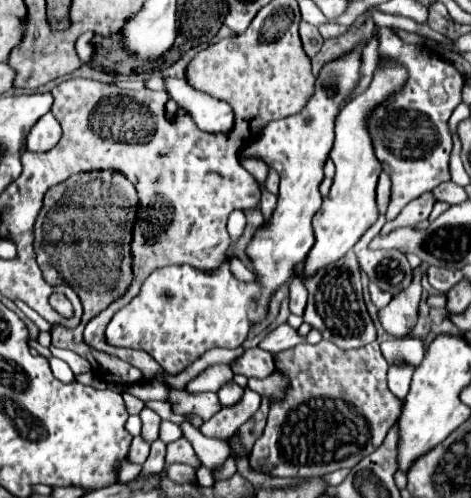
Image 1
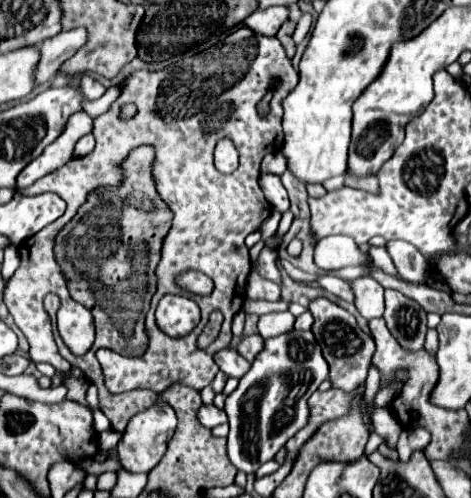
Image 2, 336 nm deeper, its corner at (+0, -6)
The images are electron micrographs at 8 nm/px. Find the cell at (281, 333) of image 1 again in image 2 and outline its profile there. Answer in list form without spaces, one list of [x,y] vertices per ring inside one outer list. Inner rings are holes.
[[[249,335],[249,337],[243,337],[243,339],[239,341],[237,351],[239,351],[239,355],[245,357],[247,361],[253,361],[255,355],[257,355],[259,351],[263,351],[263,343],[265,343],[265,341],[263,341],[261,335]]]

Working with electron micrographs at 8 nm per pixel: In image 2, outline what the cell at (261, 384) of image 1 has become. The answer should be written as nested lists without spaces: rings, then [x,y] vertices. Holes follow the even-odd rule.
[[[289,331],[271,339],[265,339],[265,349],[255,357],[251,363],[251,369],[239,379],[239,387],[227,397],[225,401],[225,413],[229,415],[229,437],[227,437],[227,457],[235,465],[235,469],[245,473],[255,473],[259,465],[273,459],[273,455],[287,443],[289,437],[293,437],[301,427],[309,421],[309,405],[307,399],[313,391],[319,389],[321,381],[327,379],[329,365],[321,355],[319,343],[315,343],[315,337],[311,331]]]

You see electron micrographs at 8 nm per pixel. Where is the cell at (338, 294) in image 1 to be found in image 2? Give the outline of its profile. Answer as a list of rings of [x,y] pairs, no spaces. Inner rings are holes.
[[[327,297],[313,299],[309,303],[309,311],[315,317],[315,323],[313,323],[311,331],[313,331],[317,343],[323,349],[325,361],[329,363],[329,369],[331,369],[329,379],[331,379],[333,387],[351,391],[351,389],[363,385],[365,379],[367,379],[369,365],[371,365],[371,355],[375,351],[375,343],[373,343],[371,335],[361,331],[361,327],[357,325],[357,319],[349,311],[345,311],[337,303],[329,301]]]

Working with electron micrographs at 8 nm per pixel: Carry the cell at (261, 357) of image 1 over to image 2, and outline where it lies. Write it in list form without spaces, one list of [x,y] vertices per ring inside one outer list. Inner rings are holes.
[[[225,347],[225,349],[217,351],[215,353],[215,363],[219,365],[219,369],[227,377],[235,377],[235,379],[241,379],[249,369],[249,363],[233,347]]]

